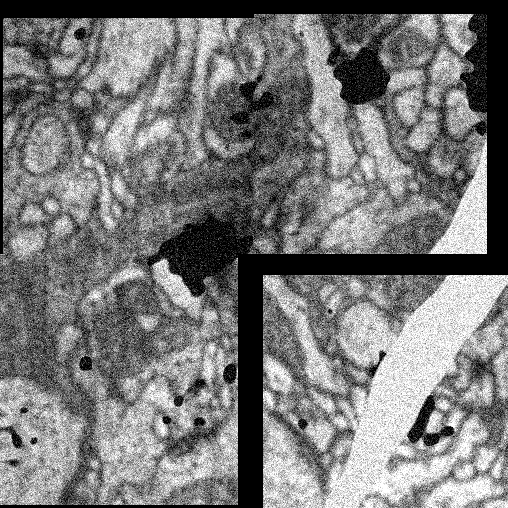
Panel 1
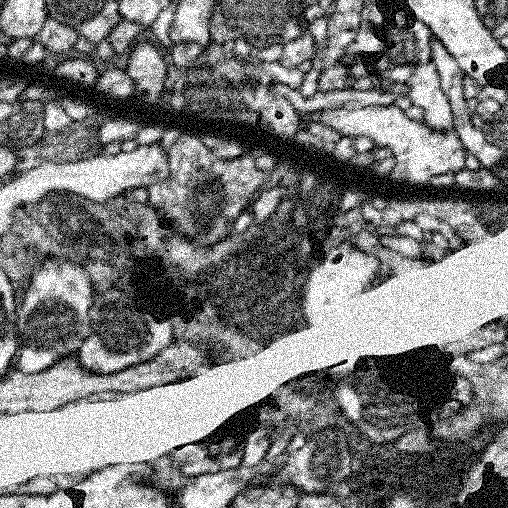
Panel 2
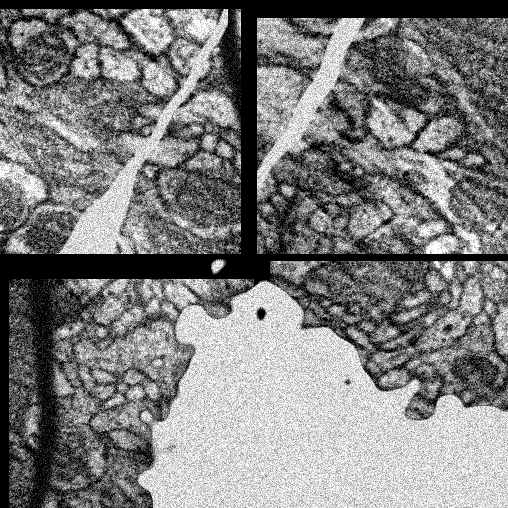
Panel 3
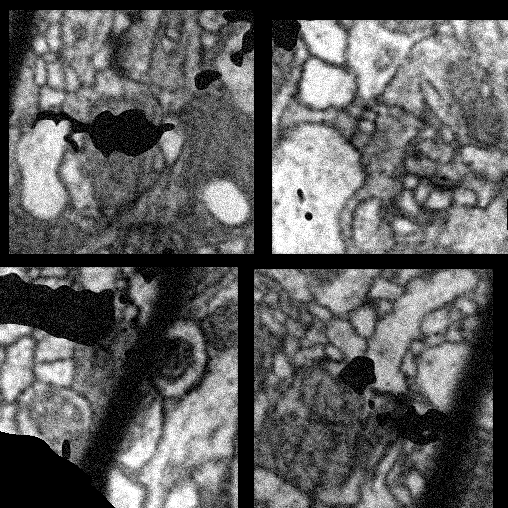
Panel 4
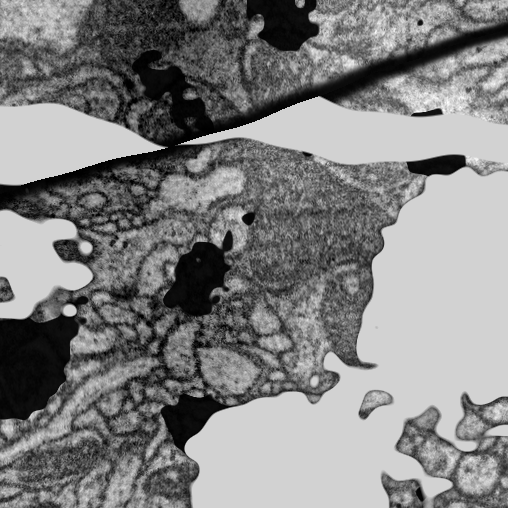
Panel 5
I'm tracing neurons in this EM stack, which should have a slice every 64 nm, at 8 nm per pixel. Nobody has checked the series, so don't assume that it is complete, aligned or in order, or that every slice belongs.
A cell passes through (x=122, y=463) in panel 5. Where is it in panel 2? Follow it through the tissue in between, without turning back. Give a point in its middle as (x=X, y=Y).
(x=425, y=85)

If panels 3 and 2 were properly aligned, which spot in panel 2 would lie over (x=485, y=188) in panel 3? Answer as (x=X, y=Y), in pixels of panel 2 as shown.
(x=328, y=448)

